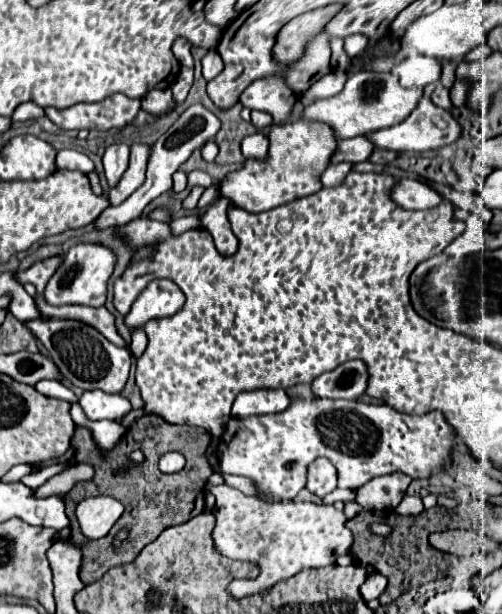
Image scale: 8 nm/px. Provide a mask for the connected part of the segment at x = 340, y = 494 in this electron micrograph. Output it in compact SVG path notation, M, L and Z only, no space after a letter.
M336 488L333 492L325 496L323 503L325 505L332 505L337 501L345 502L355 499L355 491L349 489Z

